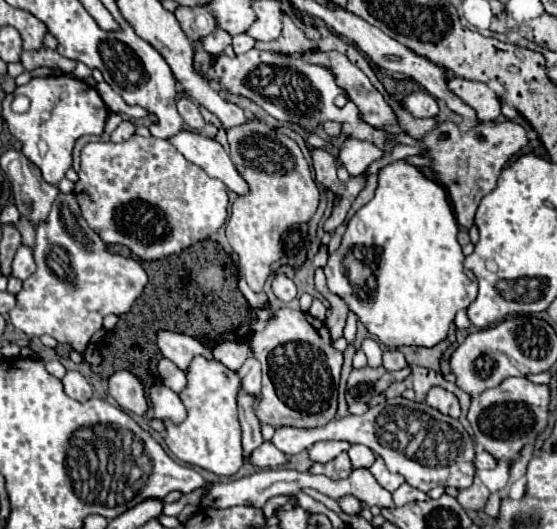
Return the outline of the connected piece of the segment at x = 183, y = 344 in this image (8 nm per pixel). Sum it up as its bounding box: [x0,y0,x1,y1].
[158,332,212,372]

